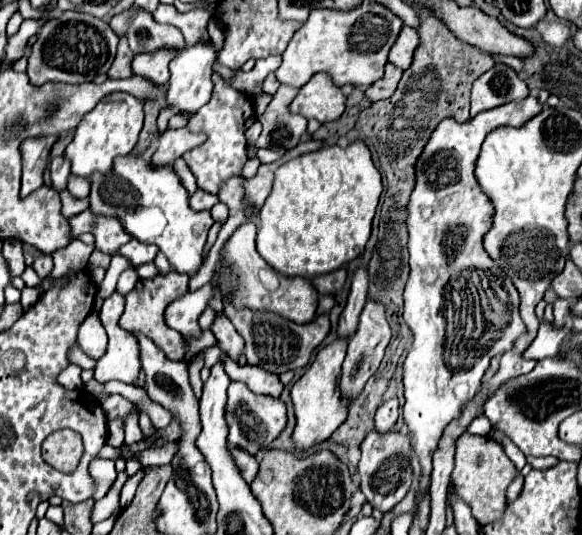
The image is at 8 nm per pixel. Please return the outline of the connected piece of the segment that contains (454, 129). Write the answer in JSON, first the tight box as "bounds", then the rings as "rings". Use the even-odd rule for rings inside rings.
{"bounds":[403,95,543,499],"rings":[[[529,95],[529,97],[525,97],[525,99],[521,99],[521,101],[513,101],[513,103],[509,103],[509,105],[501,105],[501,107],[497,107],[497,109],[493,109],[493,111],[483,111],[481,115],[477,115],[475,119],[465,121],[465,123],[457,123],[455,119],[445,119],[445,121],[439,123],[437,131],[433,131],[433,135],[431,135],[431,139],[429,139],[429,143],[427,143],[421,159],[417,161],[417,185],[415,185],[415,191],[413,191],[411,201],[409,201],[409,217],[407,217],[407,227],[409,227],[409,255],[411,255],[411,257],[409,257],[409,267],[411,267],[411,273],[409,273],[409,281],[407,281],[407,287],[405,287],[405,313],[403,313],[403,317],[405,317],[409,329],[413,331],[413,337],[415,337],[415,339],[413,339],[413,347],[411,347],[411,351],[409,351],[409,355],[407,355],[405,363],[403,363],[403,385],[405,385],[403,419],[405,419],[407,427],[409,427],[409,437],[413,437],[413,451],[417,453],[417,457],[419,457],[419,461],[421,461],[421,467],[423,467],[423,473],[425,473],[423,479],[421,479],[421,489],[419,489],[419,493],[417,493],[417,499],[423,495],[423,489],[429,485],[431,455],[433,455],[433,451],[437,449],[437,443],[439,443],[439,439],[441,439],[441,435],[443,435],[443,429],[461,413],[463,405],[469,403],[469,399],[473,399],[473,395],[477,393],[477,387],[481,387],[481,379],[483,379],[485,369],[489,367],[491,357],[497,355],[497,353],[503,353],[503,351],[511,349],[511,347],[513,347],[513,341],[515,341],[519,335],[525,333],[525,323],[523,323],[523,319],[519,317],[519,293],[517,293],[517,289],[513,287],[511,279],[509,279],[507,275],[503,275],[503,271],[499,269],[499,265],[497,265],[497,263],[485,253],[485,249],[483,249],[483,237],[485,237],[487,231],[493,227],[493,203],[489,201],[489,197],[487,197],[487,195],[483,193],[483,189],[479,187],[473,171],[475,171],[475,161],[477,161],[477,157],[479,157],[479,151],[481,151],[481,143],[485,141],[485,137],[487,137],[493,129],[505,127],[505,125],[507,125],[507,127],[509,127],[509,125],[511,125],[511,127],[521,127],[521,125],[525,125],[529,119],[533,119],[541,109],[543,109],[543,105],[537,101],[537,97]],[[451,229],[457,231],[453,237],[449,237],[449,231],[451,231]]]}

